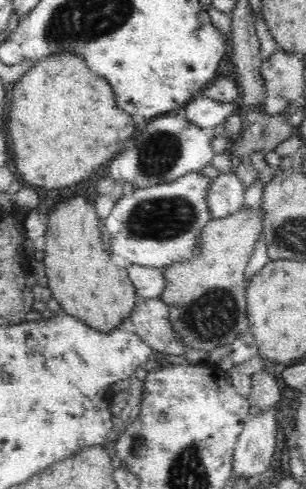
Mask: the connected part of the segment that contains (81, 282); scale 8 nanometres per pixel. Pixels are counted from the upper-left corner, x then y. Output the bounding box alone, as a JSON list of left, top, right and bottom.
[40,195,137,333]

